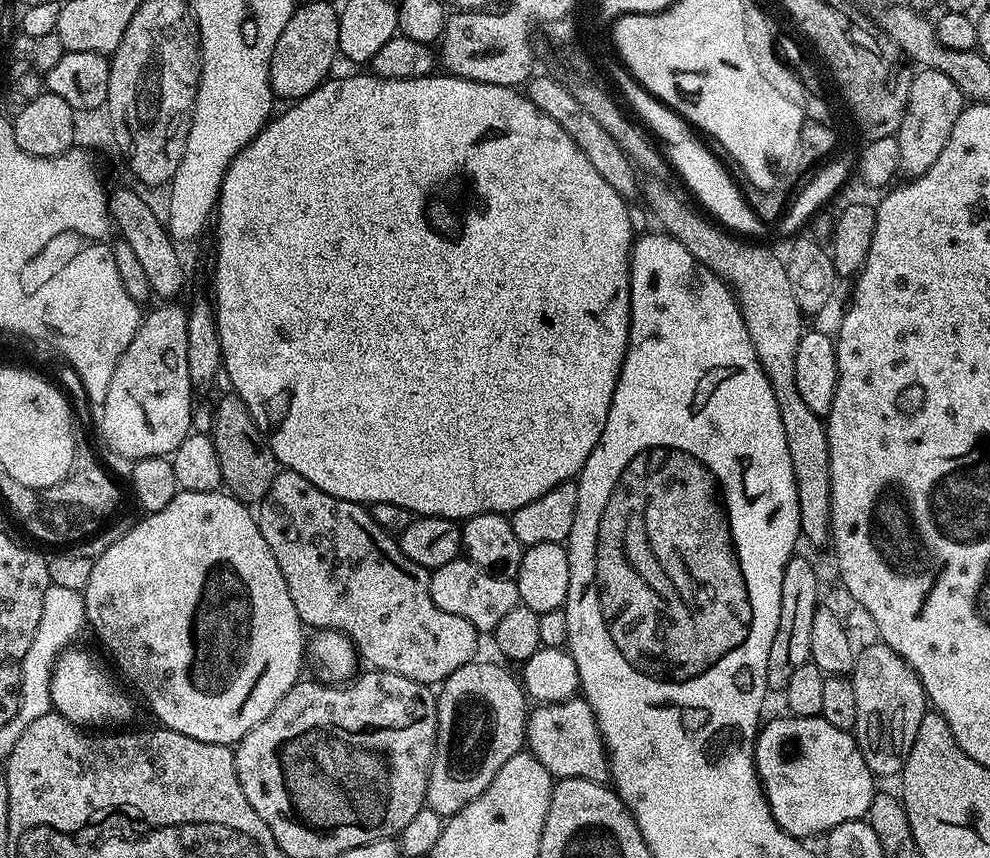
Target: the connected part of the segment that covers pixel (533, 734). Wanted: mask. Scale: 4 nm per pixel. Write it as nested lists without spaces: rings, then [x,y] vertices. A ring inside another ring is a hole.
[[[583,698],[553,704],[537,703],[528,714],[526,748],[534,754],[534,758],[538,758],[538,762],[542,762],[542,766],[546,766],[553,778],[582,778],[601,782],[609,779],[608,749],[604,747],[594,710]]]

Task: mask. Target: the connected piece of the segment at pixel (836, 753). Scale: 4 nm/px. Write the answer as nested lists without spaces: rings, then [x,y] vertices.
[[[783,714],[777,720],[772,720],[763,725],[760,731],[756,733],[756,773],[760,775],[760,785],[764,788],[764,796],[768,800],[770,810],[774,814],[774,818],[778,822],[778,826],[783,832],[789,832],[790,835],[800,838],[816,838],[821,834],[831,832],[834,826],[838,826],[842,822],[850,822],[851,820],[863,820],[867,817],[870,810],[870,802],[875,798],[878,791],[877,781],[872,775],[870,766],[866,766],[866,758],[862,758],[862,750],[856,745],[856,738],[852,732],[843,732],[838,730],[838,726],[830,726],[830,722],[826,722],[823,716],[793,716],[791,714]]]

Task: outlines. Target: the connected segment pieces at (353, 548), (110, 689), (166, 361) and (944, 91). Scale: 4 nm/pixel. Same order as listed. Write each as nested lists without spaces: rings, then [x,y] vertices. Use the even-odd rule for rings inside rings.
[[[280,470],[277,471],[274,484],[270,486],[266,498],[258,505],[258,523],[262,530],[262,538],[266,538],[266,546],[270,546],[270,554],[274,554],[274,562],[278,562],[278,570],[282,570],[282,578],[286,578],[286,590],[290,590],[290,602],[294,602],[294,610],[298,610],[301,624],[312,630],[341,632],[343,636],[347,636],[351,640],[352,645],[356,647],[359,659],[363,663],[365,660],[368,663],[365,665],[369,669],[390,674],[402,674],[402,678],[410,678],[419,684],[436,686],[450,674],[454,674],[454,670],[477,659],[479,652],[476,651],[480,648],[481,633],[477,632],[474,626],[470,626],[470,622],[466,622],[466,618],[446,614],[446,610],[438,610],[438,606],[434,606],[434,598],[430,598],[429,569],[418,566],[418,562],[410,562],[410,558],[406,558],[406,554],[402,554],[397,537],[382,530],[382,526],[378,526],[378,522],[374,522],[371,511],[365,505],[355,504],[342,498],[334,498],[330,494],[318,490],[318,486],[314,486],[314,482],[306,482],[306,478],[302,478],[302,474]]]
[[[72,646],[61,652],[52,667],[50,698],[53,709],[72,724],[81,725],[88,730],[127,725],[124,723],[132,716],[131,698],[108,677],[107,670],[100,668],[99,662],[90,653],[76,647]]]
[[[176,302],[161,304],[164,304],[161,308],[154,309],[149,316],[147,313],[141,319],[130,346],[126,346],[110,378],[110,390],[106,390],[106,402],[102,406],[104,417],[100,420],[100,428],[104,431],[104,440],[118,455],[125,456],[128,462],[151,456],[167,457],[193,431],[194,389],[190,382],[190,374],[186,370],[188,312],[180,309]]]
[[[920,68],[913,75],[910,82],[910,98],[906,102],[906,114],[902,118],[902,126],[896,131],[898,142],[898,158],[900,159],[900,172],[908,178],[915,178],[926,174],[938,154],[946,147],[950,133],[954,130],[954,122],[958,122],[958,114],[966,107],[962,90],[954,86],[951,78],[946,78],[942,70]]]

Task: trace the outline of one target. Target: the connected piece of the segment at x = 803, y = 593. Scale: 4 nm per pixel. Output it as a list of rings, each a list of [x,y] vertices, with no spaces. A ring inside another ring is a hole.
[[[801,554],[793,555],[792,561],[782,574],[782,606],[778,618],[778,630],[774,634],[774,646],[770,646],[770,658],[766,662],[766,678],[769,689],[783,690],[790,682],[798,666],[809,663],[812,655],[810,630],[814,630],[814,614],[818,607],[820,584],[816,581],[816,568]]]

